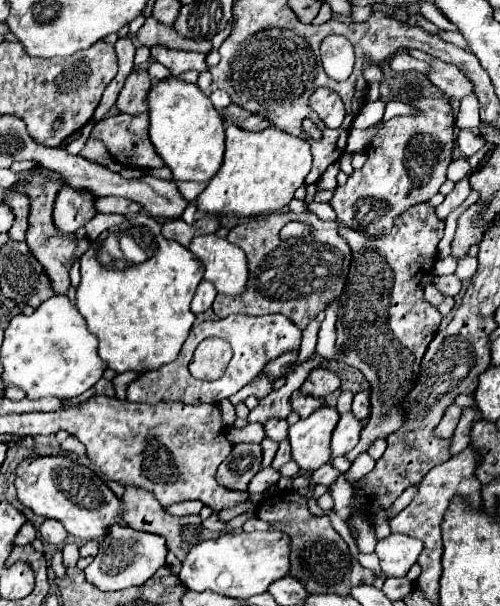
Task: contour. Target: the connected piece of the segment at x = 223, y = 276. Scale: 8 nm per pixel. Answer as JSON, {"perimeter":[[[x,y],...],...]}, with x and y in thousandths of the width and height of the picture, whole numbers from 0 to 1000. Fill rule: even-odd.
{"perimeter":[[[398,388],[398,391],[382,394],[378,414],[410,437],[410,460],[422,464],[438,483],[474,487],[474,483],[482,483],[482,477],[490,477],[494,427],[490,427],[490,417],[474,404],[466,404],[454,394],[442,394],[434,388]]]}

